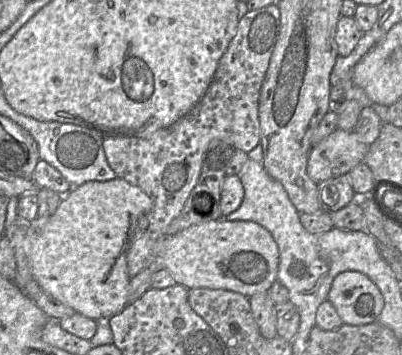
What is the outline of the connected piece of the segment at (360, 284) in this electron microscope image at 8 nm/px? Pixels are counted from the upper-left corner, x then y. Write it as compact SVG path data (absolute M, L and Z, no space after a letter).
M344 271L333 280L327 300L343 324L365 325L377 320L384 298L376 284L358 271Z

